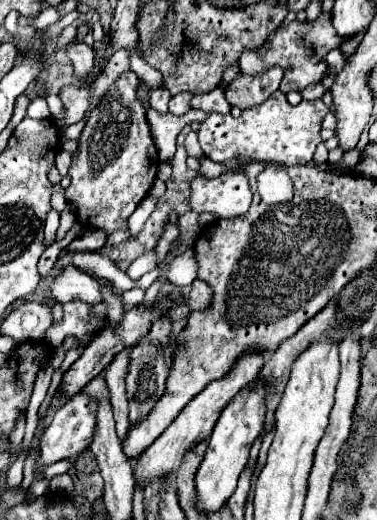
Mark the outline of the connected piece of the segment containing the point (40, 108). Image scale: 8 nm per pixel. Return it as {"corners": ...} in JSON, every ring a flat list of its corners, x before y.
{"corners":[[34,98,27,108,26,116,37,120,50,118,51,113,45,98]]}

